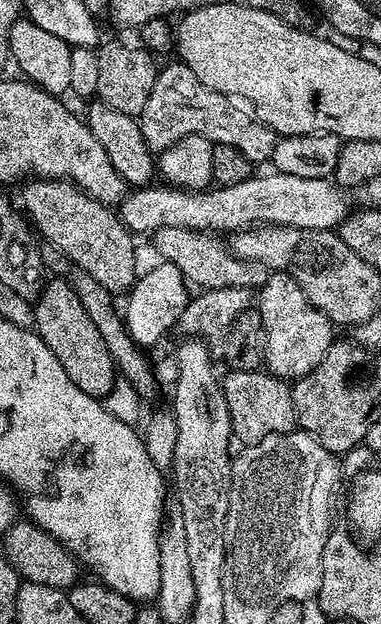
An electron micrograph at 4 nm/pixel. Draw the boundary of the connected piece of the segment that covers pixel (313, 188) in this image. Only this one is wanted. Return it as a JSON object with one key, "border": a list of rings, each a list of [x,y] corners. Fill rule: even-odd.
{"border":[[[269,171],[261,177],[255,175],[244,183],[218,185],[205,191],[191,191],[151,183],[127,192],[120,202],[120,216],[131,234],[151,234],[160,227],[184,227],[199,231],[237,231],[251,225],[283,225],[305,229],[337,230],[351,208],[347,190],[333,180],[300,179]],[[166,188],[166,189],[165,189]],[[347,208],[347,209],[346,209]]]}

